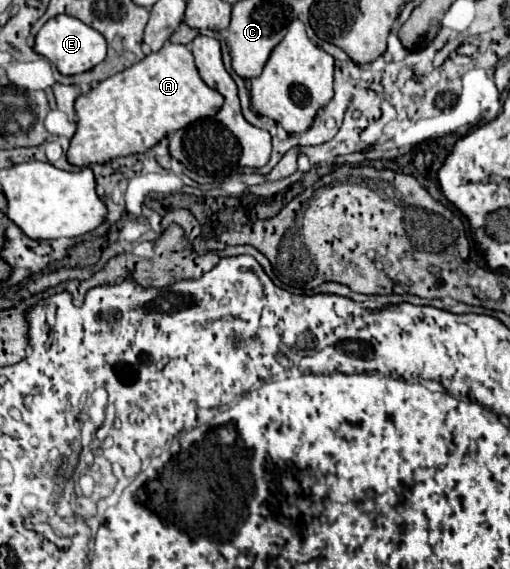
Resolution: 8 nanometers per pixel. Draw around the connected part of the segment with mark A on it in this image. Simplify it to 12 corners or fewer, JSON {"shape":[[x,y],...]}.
{"shape":[[186,45],[76,99],[76,167],[146,153],[224,97]]}

